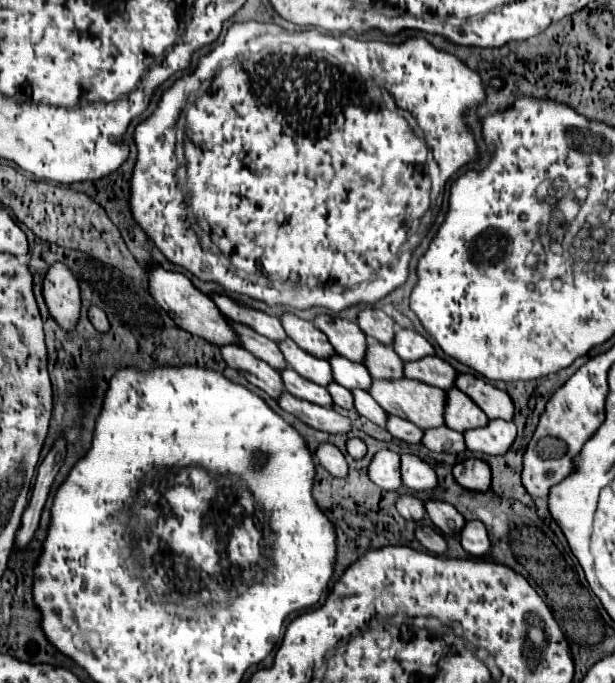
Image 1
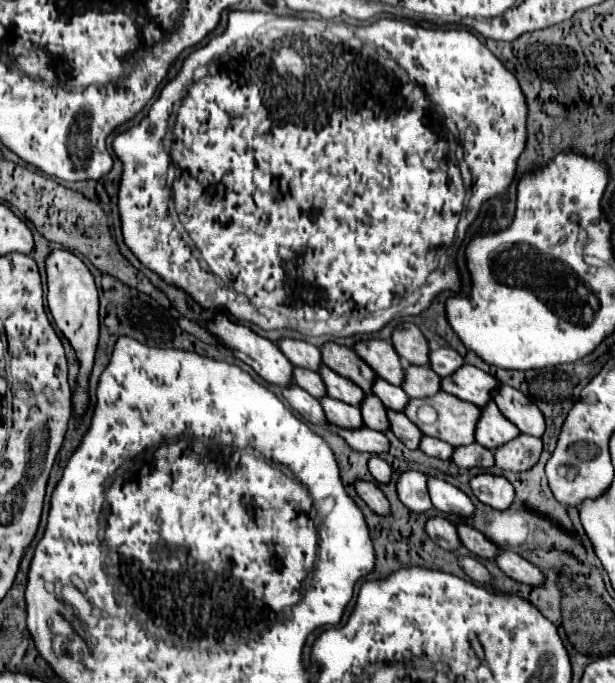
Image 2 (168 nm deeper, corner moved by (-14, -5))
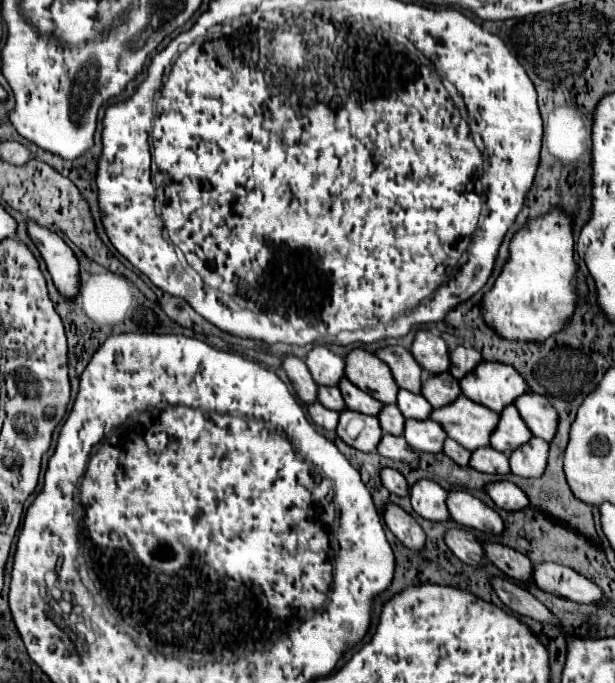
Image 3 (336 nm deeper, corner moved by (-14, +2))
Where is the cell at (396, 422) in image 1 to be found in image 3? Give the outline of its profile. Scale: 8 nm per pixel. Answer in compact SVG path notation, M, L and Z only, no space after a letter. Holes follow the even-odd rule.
M448 439L448 441L444 441L444 449L442 449L442 453L444 455L448 455L450 459L454 459L458 465L468 465L468 459L470 459L470 451L468 449L464 449L462 445L458 445L456 441L452 441L452 439Z

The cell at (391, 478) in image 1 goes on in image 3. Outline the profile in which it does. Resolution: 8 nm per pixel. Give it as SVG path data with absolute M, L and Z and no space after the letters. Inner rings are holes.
M416 481L410 487L410 501L414 511L428 521L446 521L450 517L446 509L446 491L436 481Z

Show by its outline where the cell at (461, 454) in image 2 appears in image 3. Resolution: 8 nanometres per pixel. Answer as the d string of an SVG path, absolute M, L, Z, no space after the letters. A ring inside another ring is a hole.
M484 447L484 449L472 451L470 467L478 469L482 473L494 473L494 475L504 475L504 473L510 471L510 467L508 467L508 455L496 451L492 447Z

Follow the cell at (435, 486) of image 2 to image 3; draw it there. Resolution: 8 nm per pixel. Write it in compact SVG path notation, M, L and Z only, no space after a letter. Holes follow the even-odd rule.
M448 491L446 505L450 517L460 525L488 533L500 533L504 529L500 515L466 491Z

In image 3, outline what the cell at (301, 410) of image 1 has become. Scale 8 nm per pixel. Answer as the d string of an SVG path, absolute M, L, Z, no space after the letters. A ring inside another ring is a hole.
M384 435L380 439L380 445L376 447L376 451L382 457L390 457L390 459L402 459L402 461L414 461L416 459L416 453L410 449L406 439L396 437L396 435Z

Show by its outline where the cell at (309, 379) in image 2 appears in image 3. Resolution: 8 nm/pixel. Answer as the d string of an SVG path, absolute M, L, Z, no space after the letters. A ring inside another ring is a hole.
M318 387L318 401L320 401L324 407L334 409L334 411L346 409L346 403L344 403L338 387Z

